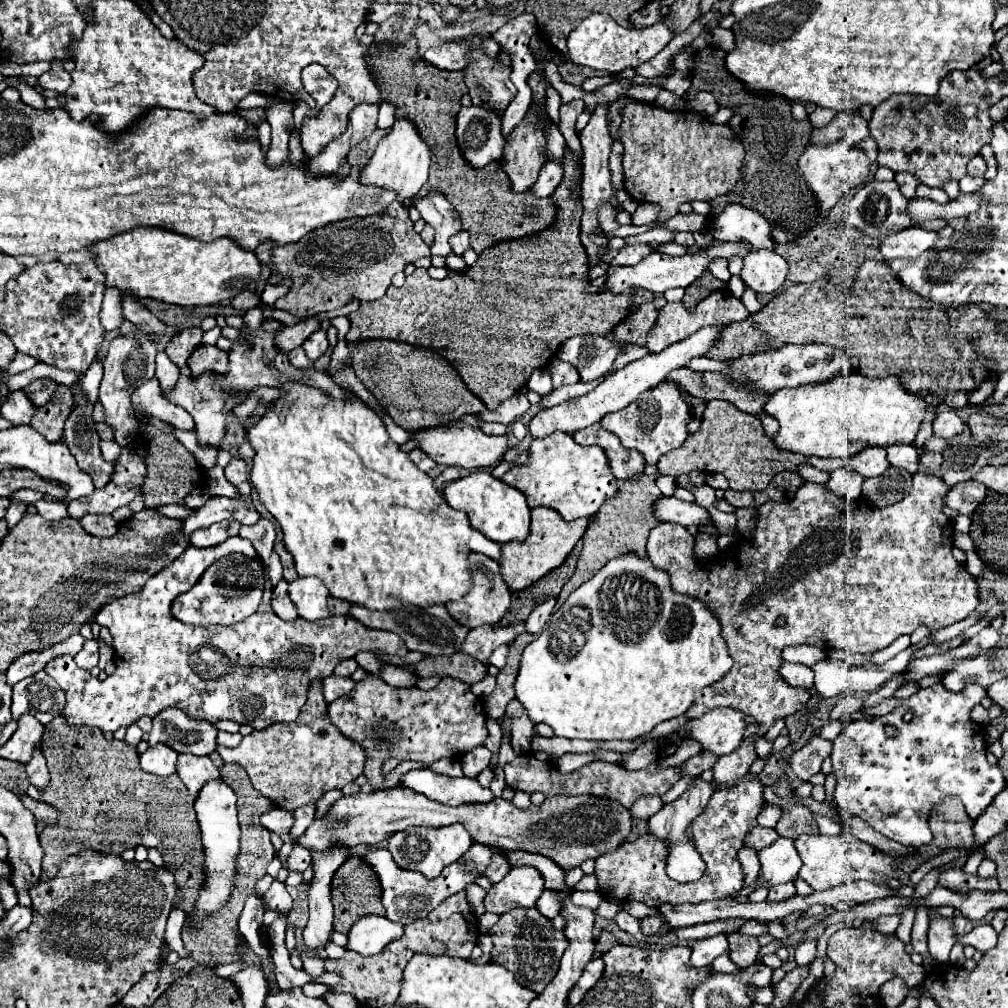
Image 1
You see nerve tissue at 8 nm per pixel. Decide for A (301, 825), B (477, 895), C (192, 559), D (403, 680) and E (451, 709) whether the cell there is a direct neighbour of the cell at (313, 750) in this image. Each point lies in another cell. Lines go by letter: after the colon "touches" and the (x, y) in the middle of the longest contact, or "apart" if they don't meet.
A: touches (303, 805)
B: apart
C: touches (301, 707)
D: apart
E: touches (347, 737)

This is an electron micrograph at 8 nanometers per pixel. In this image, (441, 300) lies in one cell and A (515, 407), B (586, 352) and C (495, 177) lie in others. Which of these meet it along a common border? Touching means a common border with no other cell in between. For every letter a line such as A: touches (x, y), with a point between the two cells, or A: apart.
A: touches (502, 402)
B: touches (576, 336)
C: touches (527, 235)

